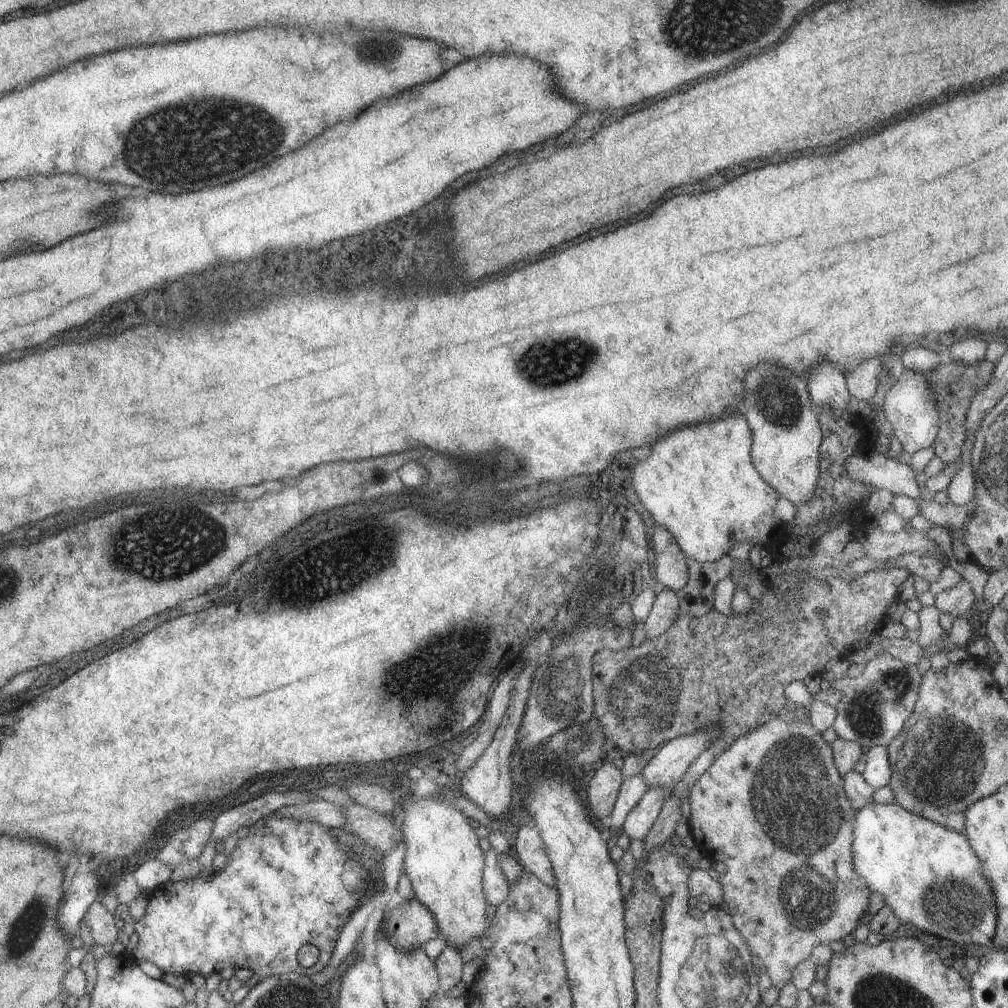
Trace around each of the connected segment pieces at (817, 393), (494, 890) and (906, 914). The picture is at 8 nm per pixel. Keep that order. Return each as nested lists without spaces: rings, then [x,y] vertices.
[[[821,362],[812,367],[806,387],[814,411],[817,407],[829,407],[835,415],[842,415],[846,411],[851,396],[843,372],[835,365]]]
[[[488,849],[484,856],[484,869],[482,872],[482,889],[487,904],[498,907],[507,898],[509,890],[508,880],[499,868],[496,854]]]
[[[871,802],[855,811],[852,863],[854,871],[869,887],[870,892],[878,892],[891,908],[893,916],[901,920],[901,924],[910,922],[913,926],[947,938],[957,944],[983,944],[990,946],[995,932],[996,908],[990,885],[983,878],[982,864],[966,837],[946,829],[943,825],[917,816],[897,803],[890,805]]]

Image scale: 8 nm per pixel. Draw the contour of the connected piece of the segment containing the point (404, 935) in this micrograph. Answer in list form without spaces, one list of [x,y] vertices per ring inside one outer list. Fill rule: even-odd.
[[[417,899],[404,900],[395,908],[384,913],[377,928],[385,934],[389,944],[398,953],[408,953],[409,951],[423,947],[427,941],[438,940],[440,934],[433,915]]]

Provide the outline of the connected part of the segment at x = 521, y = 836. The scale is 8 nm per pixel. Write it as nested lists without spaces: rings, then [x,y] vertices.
[[[521,827],[512,840],[514,857],[523,870],[535,875],[544,885],[555,887],[555,877],[546,850],[534,827]]]

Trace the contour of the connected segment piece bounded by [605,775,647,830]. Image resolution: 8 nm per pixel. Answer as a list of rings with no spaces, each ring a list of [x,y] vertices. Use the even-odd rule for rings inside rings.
[[[638,775],[622,780],[611,812],[605,818],[607,830],[617,830],[622,827],[624,818],[631,812],[637,801],[647,790],[645,781]]]

